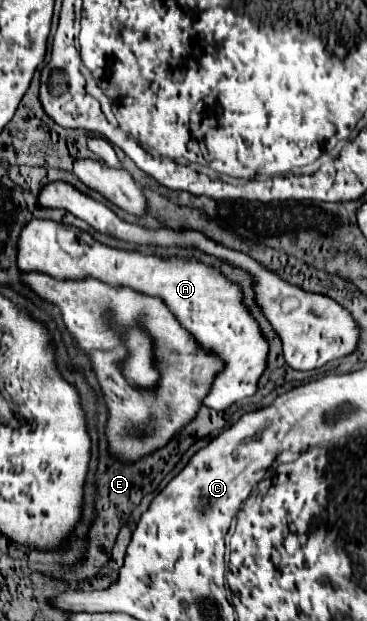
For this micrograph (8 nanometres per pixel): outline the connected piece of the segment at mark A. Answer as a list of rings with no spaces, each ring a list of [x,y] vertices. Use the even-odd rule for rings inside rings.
[[[32,220],[22,232],[18,240],[18,268],[24,272],[44,272],[56,280],[84,280],[96,278],[110,286],[126,286],[134,292],[156,296],[164,300],[168,310],[172,310],[174,318],[180,322],[184,330],[212,356],[222,360],[222,368],[214,378],[212,388],[202,398],[202,404],[214,410],[226,410],[230,404],[240,398],[252,396],[258,386],[258,378],[266,368],[268,342],[260,332],[258,322],[250,316],[250,312],[242,304],[242,292],[230,280],[226,280],[214,268],[200,264],[196,260],[180,260],[180,258],[158,258],[146,256],[140,252],[116,250],[96,242],[88,232],[78,228],[58,226],[52,220]],[[58,230],[72,230],[82,246],[82,256],[74,258],[58,244]]]

